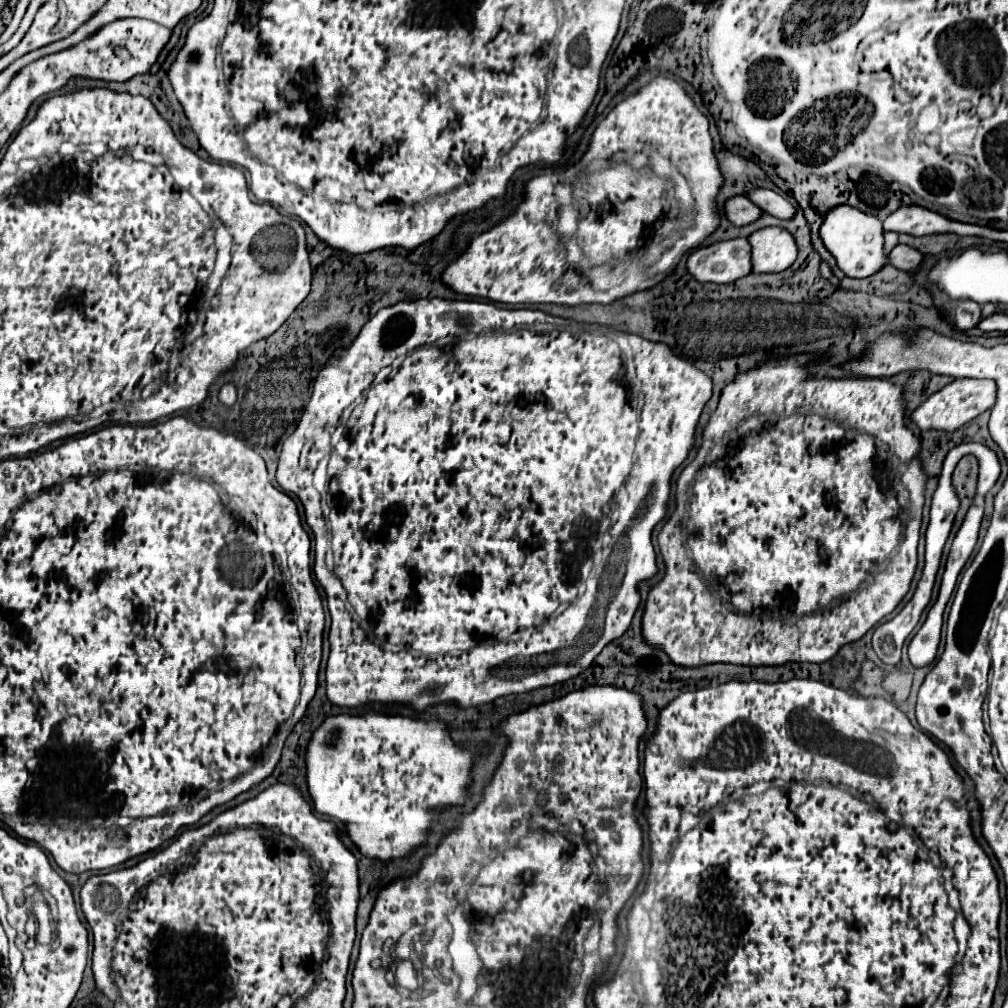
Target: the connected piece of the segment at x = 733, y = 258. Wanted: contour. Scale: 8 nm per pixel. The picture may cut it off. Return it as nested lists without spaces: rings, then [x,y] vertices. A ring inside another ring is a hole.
[[[732,238],[700,246],[688,254],[686,268],[698,282],[734,282],[752,272],[750,244],[746,238]]]

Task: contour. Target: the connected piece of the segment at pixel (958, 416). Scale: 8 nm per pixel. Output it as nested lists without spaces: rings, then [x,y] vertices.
[[[956,378],[952,384],[940,388],[940,392],[934,392],[924,400],[912,414],[912,422],[922,430],[944,430],[944,432],[956,432],[964,424],[968,424],[972,418],[982,414],[984,410],[990,410],[996,400],[996,382],[992,380],[978,380],[978,378]]]

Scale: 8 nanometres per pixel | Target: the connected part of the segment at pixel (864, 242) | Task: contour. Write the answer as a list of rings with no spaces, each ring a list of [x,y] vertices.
[[[840,204],[826,212],[824,222],[820,226],[820,238],[826,250],[836,258],[838,268],[850,278],[866,278],[878,272],[888,258],[884,256],[884,238],[882,238],[882,222],[876,216],[870,216],[854,206]]]

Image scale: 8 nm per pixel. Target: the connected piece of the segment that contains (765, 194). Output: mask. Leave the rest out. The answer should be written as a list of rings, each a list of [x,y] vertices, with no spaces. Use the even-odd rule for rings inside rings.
[[[752,188],[744,194],[746,198],[752,198],[752,202],[756,202],[756,206],[760,206],[764,212],[778,216],[778,218],[792,218],[794,216],[794,206],[784,200],[780,194],[776,194],[774,190],[768,188]]]

